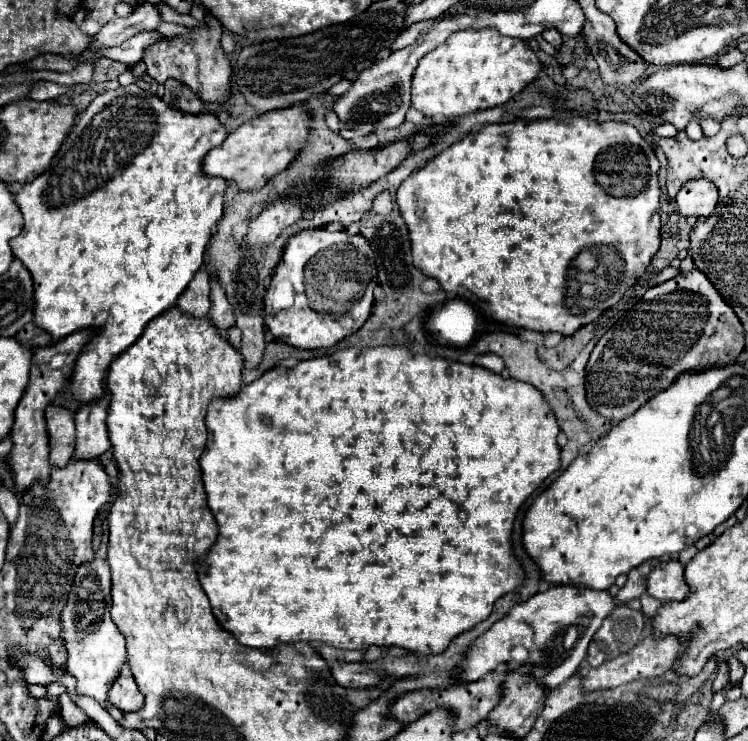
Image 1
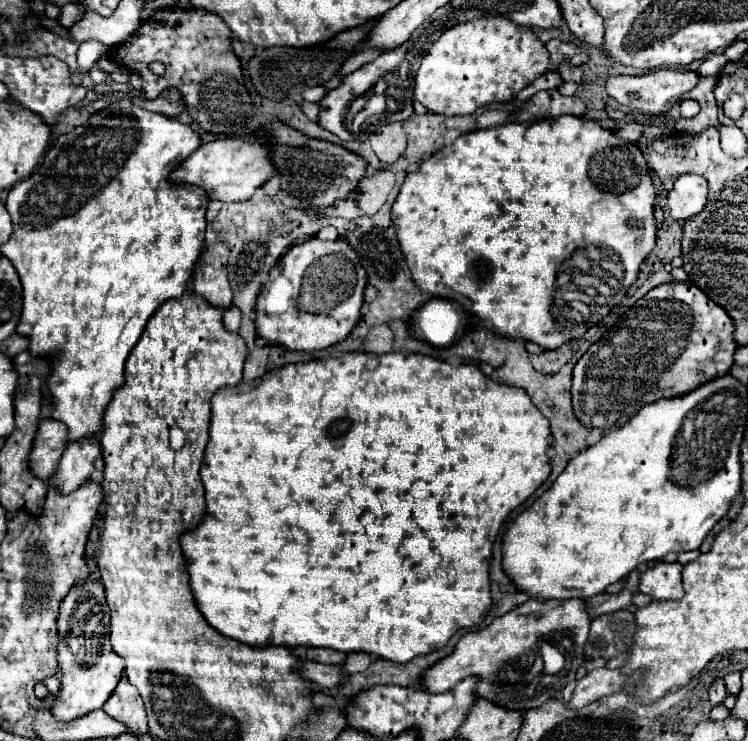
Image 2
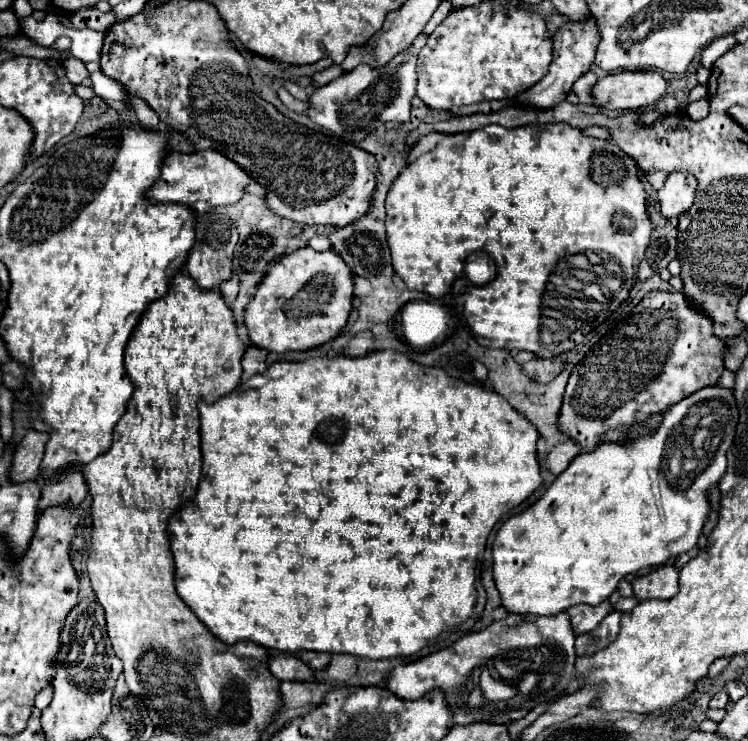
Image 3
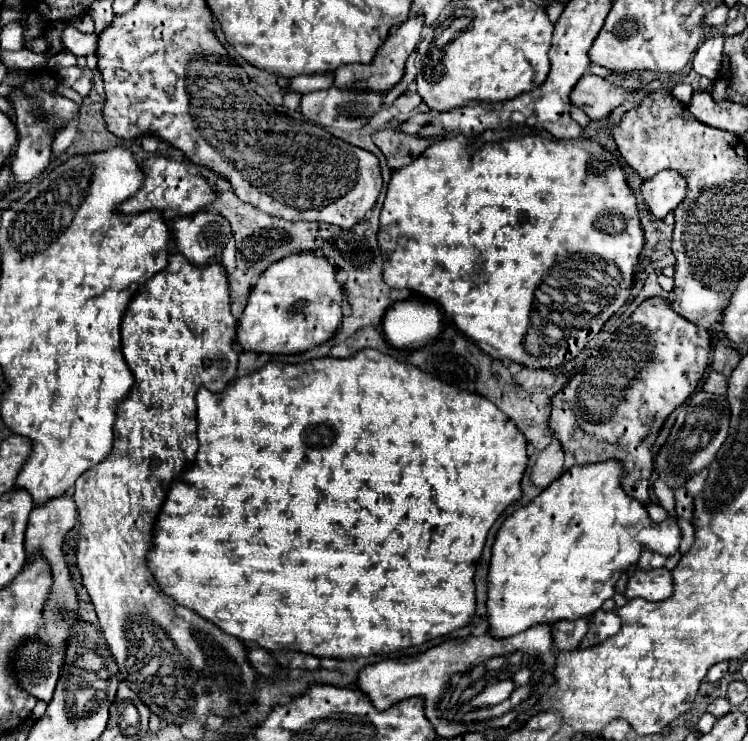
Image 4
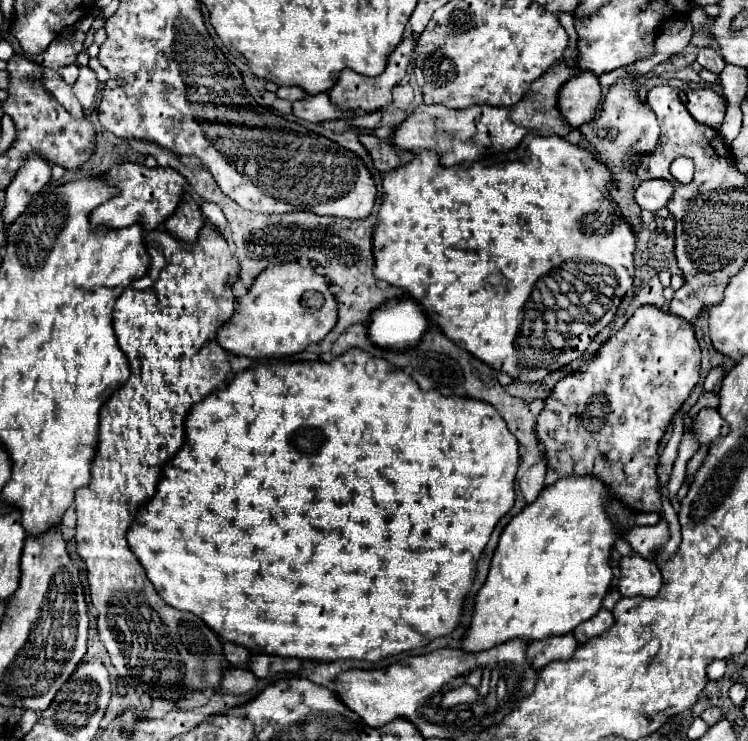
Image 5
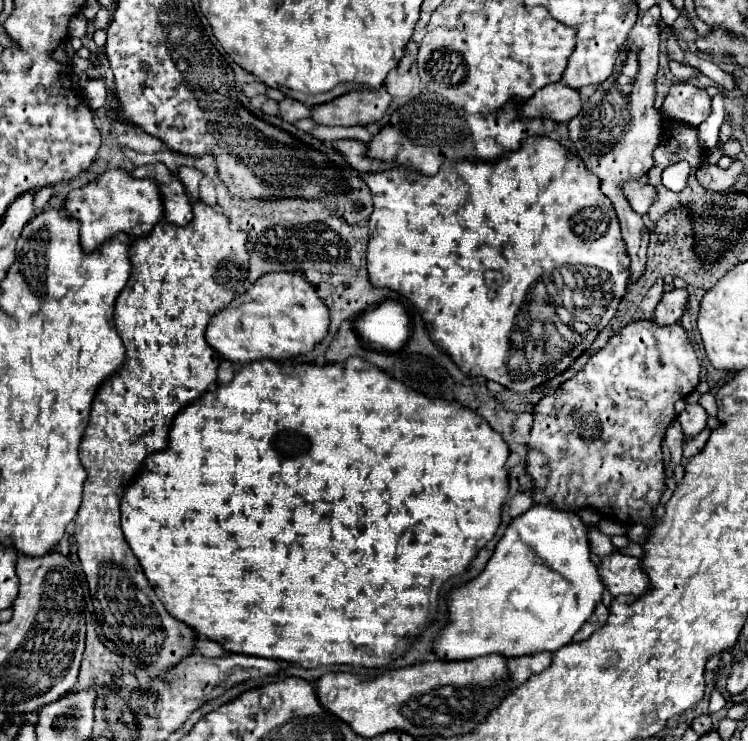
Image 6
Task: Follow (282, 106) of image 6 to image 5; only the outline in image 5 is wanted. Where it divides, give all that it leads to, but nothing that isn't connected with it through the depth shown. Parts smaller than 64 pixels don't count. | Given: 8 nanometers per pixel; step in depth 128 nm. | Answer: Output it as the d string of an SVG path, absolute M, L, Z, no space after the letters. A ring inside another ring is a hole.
M328 94L304 96L302 100L292 102L292 114L296 118L302 118L302 120L312 122L312 124L320 124L324 120L356 116L356 112L336 112L336 108L332 108L332 102L330 102Z

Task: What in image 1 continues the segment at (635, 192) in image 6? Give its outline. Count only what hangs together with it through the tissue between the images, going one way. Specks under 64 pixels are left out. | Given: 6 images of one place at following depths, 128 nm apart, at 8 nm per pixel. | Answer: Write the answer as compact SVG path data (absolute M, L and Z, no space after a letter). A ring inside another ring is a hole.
M704 178L688 180L676 194L676 204L678 204L678 212L686 218L710 216L718 204L716 186Z

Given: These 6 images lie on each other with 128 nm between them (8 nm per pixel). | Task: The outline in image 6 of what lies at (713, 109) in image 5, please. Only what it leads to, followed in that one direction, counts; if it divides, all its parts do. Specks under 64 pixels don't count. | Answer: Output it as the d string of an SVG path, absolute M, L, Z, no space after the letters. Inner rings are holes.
M676 82L664 100L664 124L684 124L698 128L710 116L710 96L692 82Z

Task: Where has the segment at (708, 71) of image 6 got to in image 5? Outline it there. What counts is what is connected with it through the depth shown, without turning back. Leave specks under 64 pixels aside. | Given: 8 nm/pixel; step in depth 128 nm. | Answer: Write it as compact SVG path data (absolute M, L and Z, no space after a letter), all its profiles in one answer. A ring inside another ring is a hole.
M702 48L696 60L698 60L698 64L700 64L702 68L706 68L706 70L710 70L710 72L714 72L714 74L720 74L722 68L726 66L726 62L722 60L722 56L720 56L718 50L714 50L714 48Z

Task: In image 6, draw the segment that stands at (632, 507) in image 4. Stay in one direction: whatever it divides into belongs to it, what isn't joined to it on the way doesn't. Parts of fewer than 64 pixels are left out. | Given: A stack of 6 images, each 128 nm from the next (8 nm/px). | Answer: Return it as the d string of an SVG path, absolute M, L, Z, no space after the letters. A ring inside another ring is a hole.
M540 504L514 518L484 570L470 582L450 590L446 600L448 622L434 638L432 652L440 660L470 660L488 654L516 658L536 652L556 652L570 644L572 636L592 616L604 592L598 570L590 560L586 528L574 512L556 512L556 508L540 508Z

